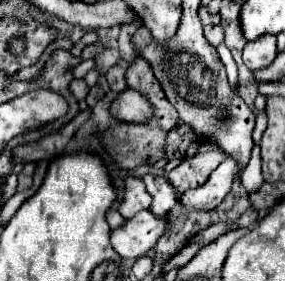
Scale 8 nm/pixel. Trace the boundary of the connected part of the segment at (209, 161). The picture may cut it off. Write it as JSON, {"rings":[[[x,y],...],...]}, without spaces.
{"rings":[[[211,149],[211,151],[205,151],[205,153],[197,153],[191,159],[183,161],[173,171],[169,171],[167,177],[177,187],[177,191],[185,193],[187,189],[201,187],[209,179],[211,171],[221,161],[225,161],[225,157],[227,157],[227,153],[223,149]]]}

